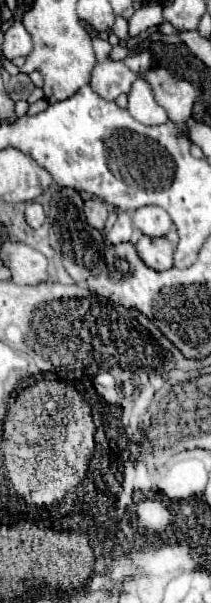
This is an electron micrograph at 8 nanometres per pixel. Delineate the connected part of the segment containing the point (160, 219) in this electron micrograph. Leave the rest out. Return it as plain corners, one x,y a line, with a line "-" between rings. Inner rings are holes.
156,205
140,207
132,213
132,223
138,231
142,231
148,237
164,237
172,229
170,215

